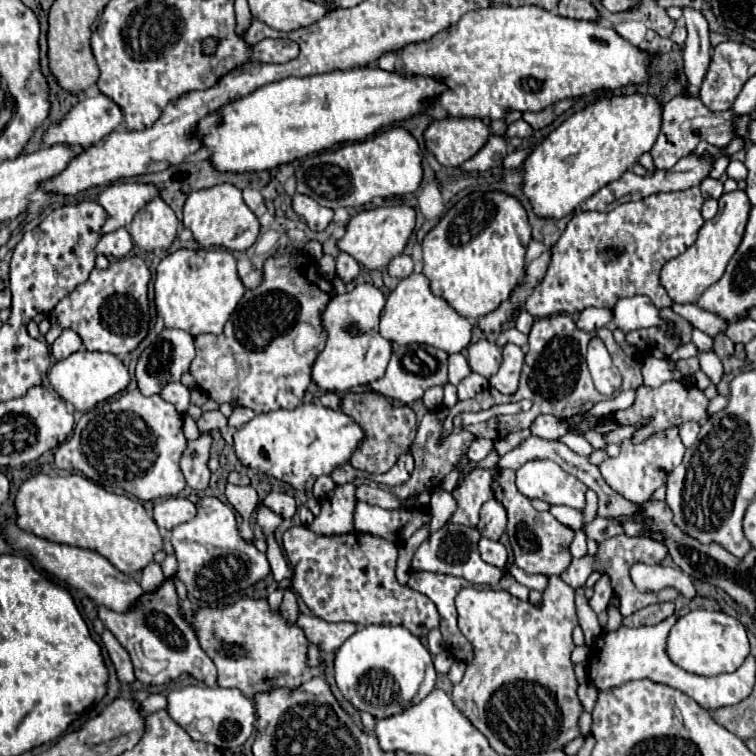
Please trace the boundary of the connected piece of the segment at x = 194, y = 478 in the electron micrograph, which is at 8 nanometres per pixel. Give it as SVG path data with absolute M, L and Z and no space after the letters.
M202 434L198 440L188 442L188 448L184 450L180 460L186 484L196 492L204 492L210 484L210 470L208 470L210 442L212 442L210 434Z

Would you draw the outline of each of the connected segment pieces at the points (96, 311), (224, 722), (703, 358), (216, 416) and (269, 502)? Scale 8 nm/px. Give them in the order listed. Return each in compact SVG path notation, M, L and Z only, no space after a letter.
M138 256L112 260L106 270L94 268L90 278L64 296L52 310L64 328L72 328L80 334L86 350L110 352L114 356L126 356L132 352L148 332L148 282L150 270Z
M186 686L172 690L168 696L168 716L184 726L184 730L194 738L208 744L214 744L216 748L240 748L252 734L252 726L256 722L256 708L250 698L246 698L240 690L228 690L220 686Z
M710 350L710 352L700 352L698 360L700 360L700 370L704 374L708 374L708 378L714 384L718 384L720 378L722 378L722 362L720 362L720 358Z
M214 410L214 412L204 412L202 418L198 420L198 428L200 428L200 432L222 430L226 424L228 424L226 416L224 416L222 412L218 412L218 410Z
M270 492L262 498L262 504L266 504L272 512L280 514L282 518L292 518L296 514L296 502L292 496L282 494L282 492Z

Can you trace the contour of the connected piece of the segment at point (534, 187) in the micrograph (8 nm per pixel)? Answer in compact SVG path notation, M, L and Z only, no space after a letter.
M644 94L632 96L612 96L602 98L596 104L572 114L566 118L556 130L552 130L524 160L522 164L522 192L530 200L532 210L538 218L564 218L574 212L584 200L596 194L608 182L620 178L628 168L636 164L636 160L652 148L660 132L662 110L656 98Z

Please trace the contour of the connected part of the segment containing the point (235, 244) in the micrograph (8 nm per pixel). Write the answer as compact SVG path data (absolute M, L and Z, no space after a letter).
M232 184L212 186L208 190L196 190L186 198L184 204L184 226L192 230L194 240L202 248L226 248L226 250L248 250L260 232L260 222L254 212L244 204L242 190Z

